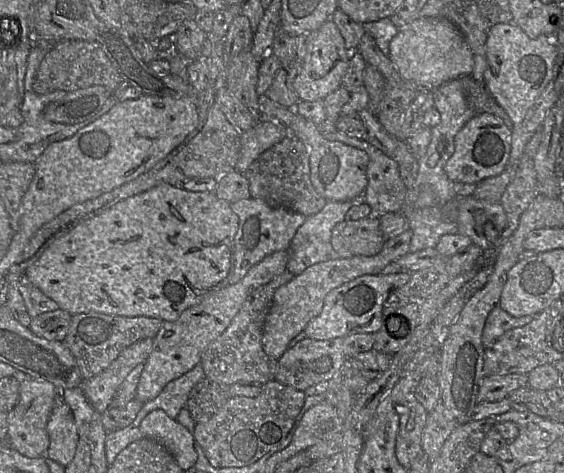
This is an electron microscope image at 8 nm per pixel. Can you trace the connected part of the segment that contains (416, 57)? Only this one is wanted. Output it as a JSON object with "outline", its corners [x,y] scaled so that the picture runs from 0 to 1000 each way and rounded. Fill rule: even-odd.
{"outline":[[[743,36],[718,53],[690,89],[690,123],[709,161],[745,190],[768,190],[817,161],[835,161],[840,116],[817,66],[787,36]]]}

